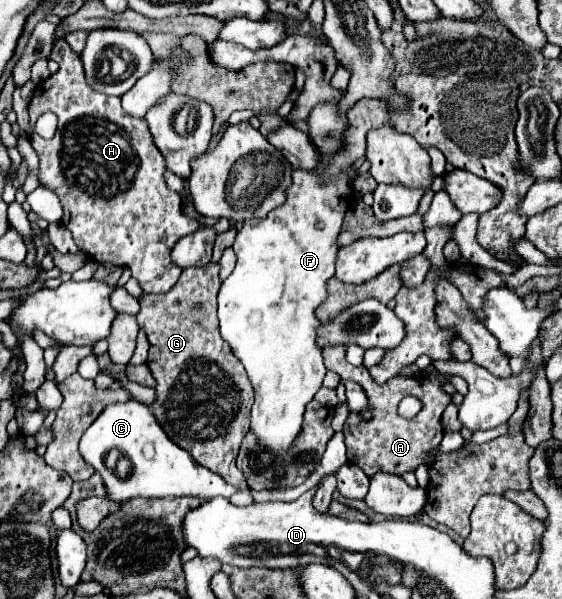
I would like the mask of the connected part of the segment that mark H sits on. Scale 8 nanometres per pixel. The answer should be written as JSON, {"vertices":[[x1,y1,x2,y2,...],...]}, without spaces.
{"vertices":[[64,39,54,43,50,59,56,61,60,69,36,87,28,105,30,127,34,127,36,119,46,111,52,111,58,117,58,129,52,139,42,139,36,133,30,137,30,143,40,159,40,183,56,191,62,199,62,223,72,231,74,243,80,249,86,249,92,259,130,267,132,277,140,283,144,293,170,291,182,273,182,269,170,261,170,249,180,237,196,231,198,223,182,213,180,195,168,189,164,181,164,157,152,141,146,119,126,115,120,107,120,97,96,93,84,79,78,53,74,53]]}

